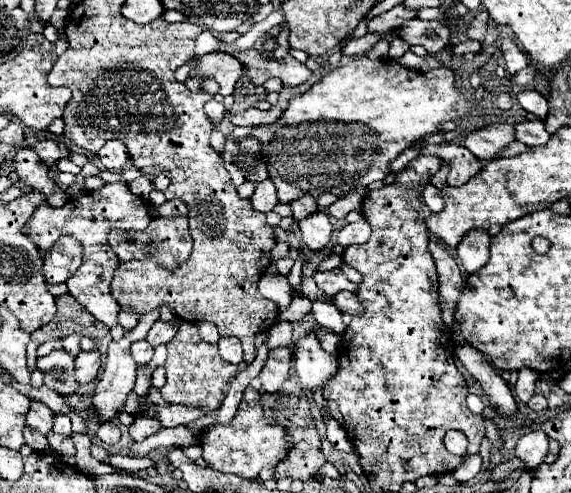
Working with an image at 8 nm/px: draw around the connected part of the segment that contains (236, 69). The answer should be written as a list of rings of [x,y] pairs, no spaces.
[[[223,51],[203,55],[197,67],[191,69],[191,77],[213,77],[221,87],[221,95],[231,95],[241,75],[243,75],[243,63]]]

